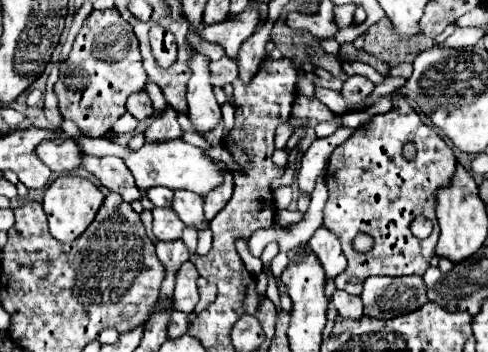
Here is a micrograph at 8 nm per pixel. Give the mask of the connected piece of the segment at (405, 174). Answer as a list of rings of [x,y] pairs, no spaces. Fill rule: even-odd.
[[[406,98],[393,100],[393,106],[385,114],[373,116],[369,122],[359,126],[351,138],[347,138],[341,146],[337,146],[329,158],[327,170],[325,170],[325,182],[329,188],[329,200],[325,204],[325,226],[335,232],[335,236],[341,240],[343,254],[347,258],[347,270],[335,278],[335,286],[339,290],[345,290],[347,294],[359,296],[363,290],[363,282],[369,276],[383,274],[383,276],[405,276],[405,274],[425,274],[429,268],[429,262],[435,254],[435,244],[439,238],[439,224],[435,218],[435,194],[439,188],[449,186],[453,172],[457,166],[457,158],[453,150],[447,146],[447,142],[431,128],[425,126],[419,118],[419,114],[409,105]],[[413,142],[417,148],[415,158],[409,162],[403,158],[403,144]],[[423,214],[433,222],[433,234],[425,240],[419,240],[411,234],[409,226],[415,220],[415,216]],[[363,232],[373,238],[373,248],[365,254],[353,250],[353,238]]]

